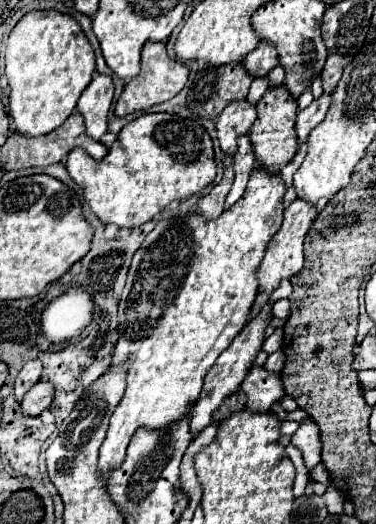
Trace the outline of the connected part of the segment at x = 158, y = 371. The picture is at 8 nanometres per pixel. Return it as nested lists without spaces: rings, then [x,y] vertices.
[[[257,163],[247,183],[245,195],[233,207],[225,209],[221,217],[207,221],[203,215],[193,211],[161,219],[145,237],[137,255],[133,255],[127,285],[119,303],[119,317],[123,325],[119,341],[135,341],[131,343],[131,353],[127,355],[125,349],[117,349],[117,353],[123,353],[123,361],[131,363],[131,369],[127,375],[127,391],[111,417],[107,439],[101,445],[101,473],[113,471],[121,465],[125,449],[139,427],[159,429],[183,419],[187,415],[189,403],[201,393],[203,377],[207,375],[209,367],[213,367],[215,359],[241,333],[259,291],[259,263],[267,251],[269,241],[283,223],[283,195],[283,177],[279,173],[263,171],[263,167]]]

